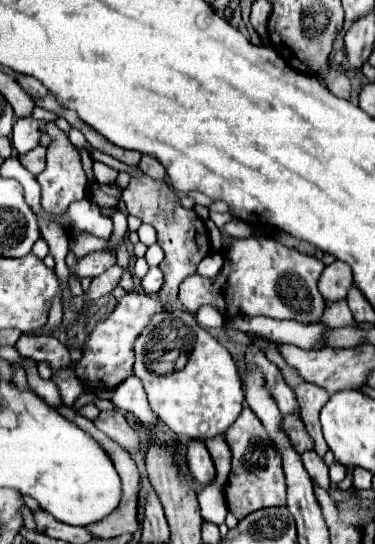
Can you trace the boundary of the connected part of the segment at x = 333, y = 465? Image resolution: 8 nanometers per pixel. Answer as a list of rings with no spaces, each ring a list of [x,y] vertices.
[[[329,450],[325,456],[324,461],[329,468],[329,477],[332,484],[337,485],[340,481],[345,478],[346,469],[344,466],[336,462],[334,454]]]

